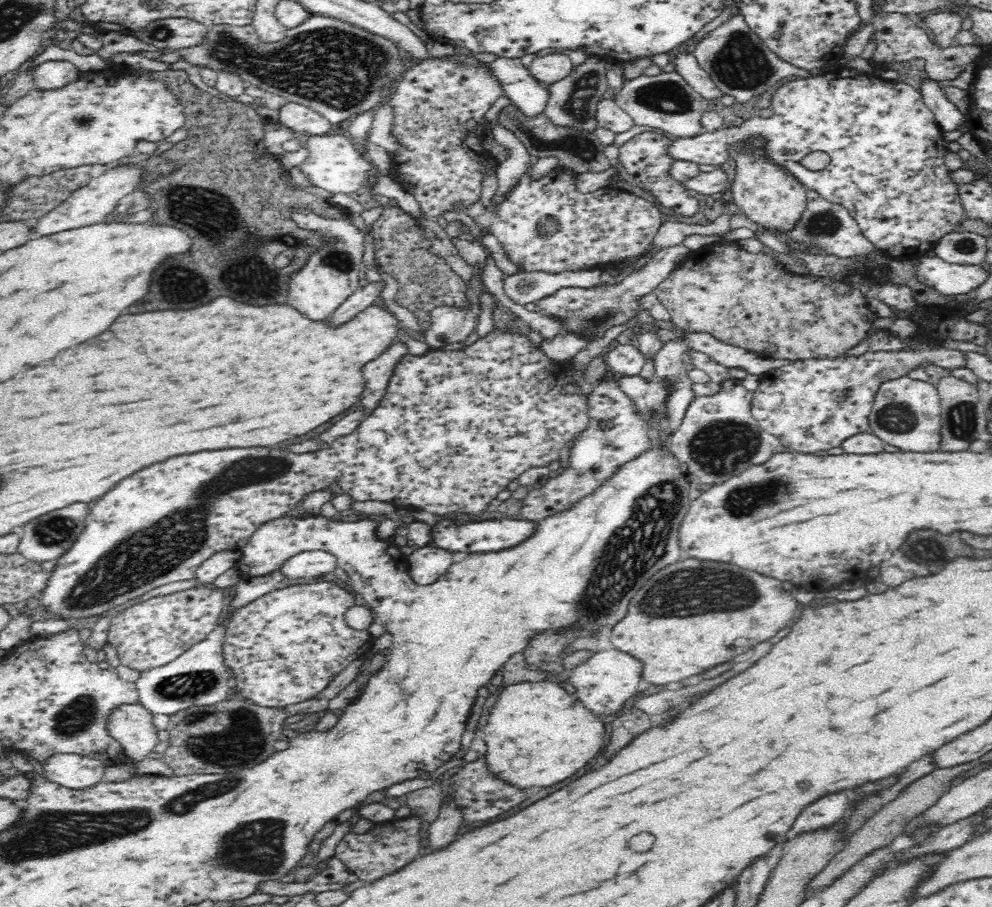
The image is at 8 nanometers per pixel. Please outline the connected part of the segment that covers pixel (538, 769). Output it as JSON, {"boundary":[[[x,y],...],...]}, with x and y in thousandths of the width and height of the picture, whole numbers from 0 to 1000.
{"boundary":[[[548,750],[540,754],[518,754],[512,756],[504,767],[498,781],[494,783],[492,798],[486,803],[484,811],[490,817],[490,830],[487,840],[497,859],[505,861],[510,867],[532,871],[532,869],[552,869],[575,856],[579,856],[585,847],[589,847],[601,831],[609,825],[607,796],[599,794],[587,776],[563,759],[556,751]]]}

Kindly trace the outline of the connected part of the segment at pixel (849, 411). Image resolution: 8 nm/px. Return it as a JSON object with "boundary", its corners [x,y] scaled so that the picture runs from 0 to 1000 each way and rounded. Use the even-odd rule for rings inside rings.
{"boundary":[[[929,370],[910,375],[908,385],[876,384],[865,393],[816,395],[768,411],[759,432],[757,456],[768,474],[784,483],[796,499],[825,502],[845,494],[863,479],[877,477],[881,437],[891,421],[914,416],[929,401],[944,401],[958,408],[974,405],[970,387],[952,381],[940,384],[927,374]]]}

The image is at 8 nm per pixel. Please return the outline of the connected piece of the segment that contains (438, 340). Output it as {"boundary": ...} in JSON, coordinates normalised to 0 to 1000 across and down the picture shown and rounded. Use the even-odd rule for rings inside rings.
{"boundary":[[[473,290],[472,292],[478,297],[475,308],[477,311],[472,312],[472,315],[475,315],[475,337],[470,343],[460,338],[440,338],[434,343],[434,357],[427,362],[427,378],[434,386],[445,385],[455,378],[466,378],[480,364],[481,348],[484,345],[482,326],[490,318],[486,314],[486,294]]]}

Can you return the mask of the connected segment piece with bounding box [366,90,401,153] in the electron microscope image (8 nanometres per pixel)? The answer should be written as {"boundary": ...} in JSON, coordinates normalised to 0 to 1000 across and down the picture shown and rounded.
{"boundary":[[[397,99],[393,101],[393,108],[389,111],[386,117],[383,117],[383,121],[379,123],[379,128],[377,128],[377,135],[375,135],[375,141],[371,143],[369,149],[369,155],[380,160],[381,162],[386,162],[392,169],[400,168],[404,164],[404,161],[397,154],[395,150],[394,142],[395,142],[395,135],[397,131],[397,125],[395,118],[393,117],[393,109],[396,107],[398,103]]]}

